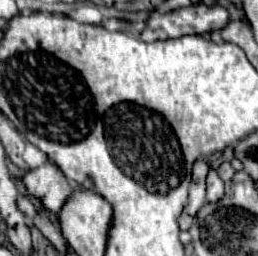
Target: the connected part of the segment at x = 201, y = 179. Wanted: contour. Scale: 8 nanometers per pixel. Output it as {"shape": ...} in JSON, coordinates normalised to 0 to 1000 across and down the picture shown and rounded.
{"shape":[[[775,617],[752,641],[744,664],[744,719],[736,719],[736,781],[721,805],[721,828],[736,844],[760,844],[760,828],[798,797],[798,680],[806,680],[814,648]]]}

